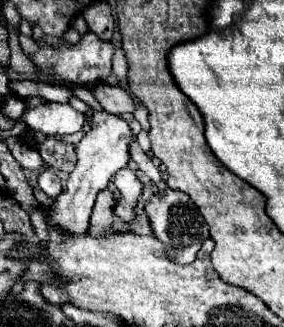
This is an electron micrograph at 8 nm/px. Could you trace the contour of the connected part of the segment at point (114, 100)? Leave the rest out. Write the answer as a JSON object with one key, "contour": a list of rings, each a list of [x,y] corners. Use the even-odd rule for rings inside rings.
{"contour":[[[96,83],[92,89],[92,95],[98,99],[104,111],[112,115],[122,115],[122,113],[132,113],[134,111],[134,101],[132,95],[118,87],[118,85],[106,85],[106,83]]]}

